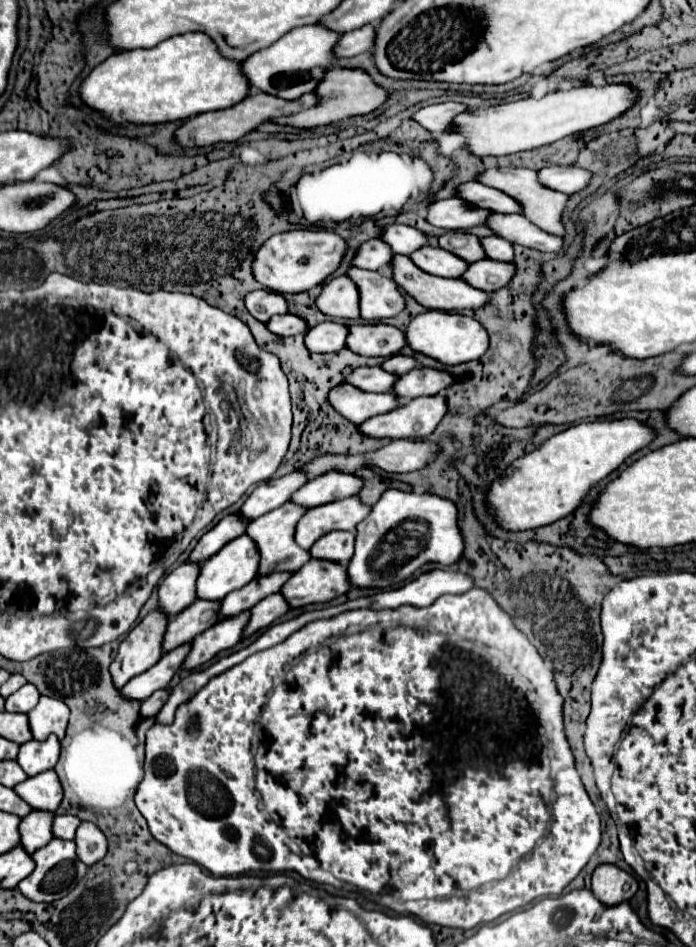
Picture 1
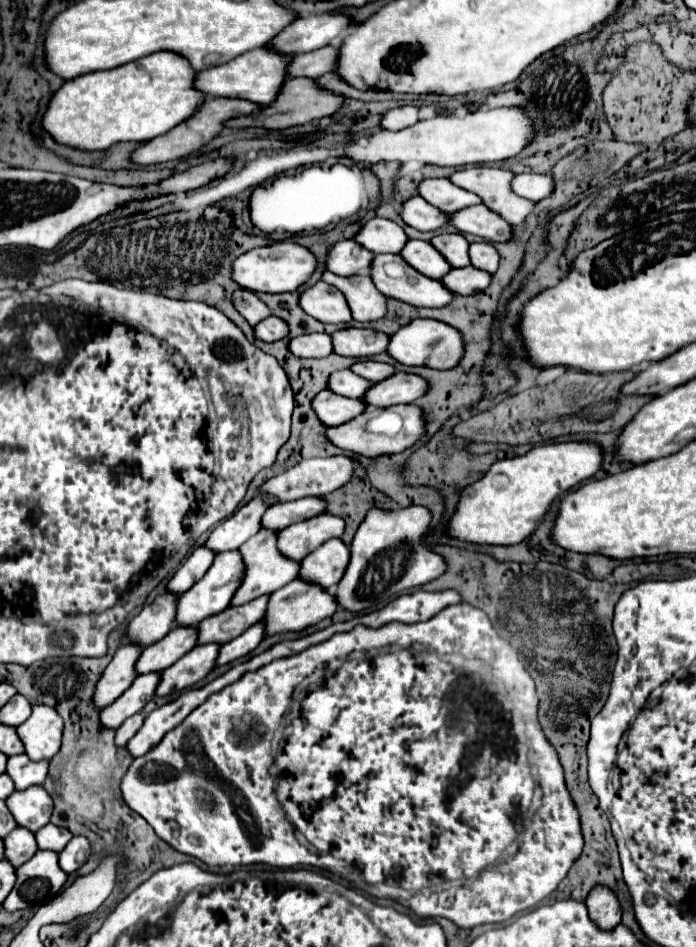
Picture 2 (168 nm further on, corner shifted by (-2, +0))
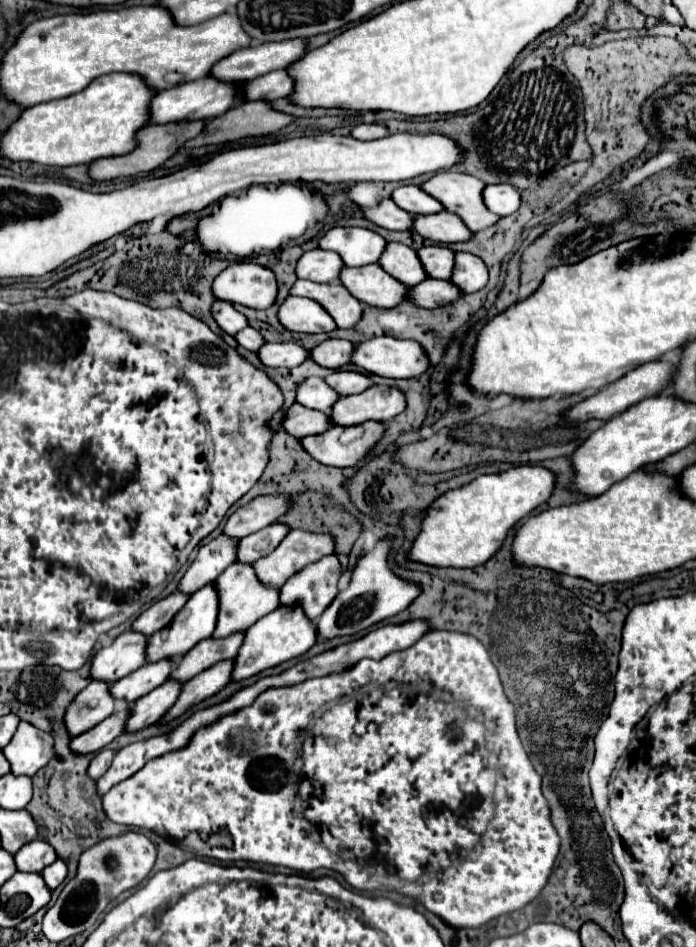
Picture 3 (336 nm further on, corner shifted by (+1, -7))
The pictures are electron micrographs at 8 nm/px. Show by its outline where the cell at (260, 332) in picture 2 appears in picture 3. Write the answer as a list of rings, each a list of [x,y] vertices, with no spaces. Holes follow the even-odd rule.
[[[245,328],[245,330],[241,330],[241,332],[237,332],[237,342],[243,346],[243,348],[247,348],[247,350],[253,350],[253,352],[257,352],[263,344],[265,344],[265,340],[263,340],[263,336],[255,330],[255,328]]]

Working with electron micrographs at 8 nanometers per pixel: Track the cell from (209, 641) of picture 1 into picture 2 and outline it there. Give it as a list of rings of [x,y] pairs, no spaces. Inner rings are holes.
[[[212,643],[194,647],[172,667],[164,669],[164,673],[160,673],[156,697],[166,697],[170,693],[184,691],[184,689],[196,685],[200,679],[204,679],[210,673],[210,669],[214,667],[218,649],[220,649],[220,645],[212,645]]]

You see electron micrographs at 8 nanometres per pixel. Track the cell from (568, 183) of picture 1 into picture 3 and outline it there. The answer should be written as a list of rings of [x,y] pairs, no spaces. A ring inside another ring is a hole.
[[[489,184],[485,188],[485,204],[491,212],[509,216],[521,206],[521,192],[511,184]]]

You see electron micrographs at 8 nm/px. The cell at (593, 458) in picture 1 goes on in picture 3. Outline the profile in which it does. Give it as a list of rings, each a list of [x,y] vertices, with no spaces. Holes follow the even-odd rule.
[[[535,464],[513,466],[505,472],[485,474],[437,498],[423,520],[423,530],[409,550],[409,558],[431,566],[475,568],[493,558],[513,526],[545,504],[555,488],[557,474]]]

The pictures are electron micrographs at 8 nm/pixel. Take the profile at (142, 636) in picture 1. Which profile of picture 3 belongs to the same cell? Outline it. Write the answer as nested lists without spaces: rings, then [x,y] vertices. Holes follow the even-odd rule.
[[[93,680],[83,692],[77,694],[73,704],[65,712],[65,724],[69,732],[73,732],[73,736],[87,732],[113,714],[115,698],[109,696],[109,686],[109,682]]]

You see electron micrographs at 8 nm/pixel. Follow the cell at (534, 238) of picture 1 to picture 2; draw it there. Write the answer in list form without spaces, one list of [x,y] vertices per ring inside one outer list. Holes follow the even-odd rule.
[[[472,205],[448,215],[448,223],[460,233],[478,235],[488,241],[508,241],[512,237],[510,225],[484,205]]]

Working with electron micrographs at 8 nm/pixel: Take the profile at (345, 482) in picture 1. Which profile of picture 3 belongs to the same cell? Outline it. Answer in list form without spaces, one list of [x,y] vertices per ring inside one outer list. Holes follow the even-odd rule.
[[[273,522],[273,524],[265,526],[265,528],[261,528],[259,532],[253,532],[249,536],[245,536],[245,540],[239,542],[237,560],[243,560],[243,562],[253,564],[261,556],[273,552],[279,546],[279,542],[287,536],[289,530],[291,530],[289,524]]]

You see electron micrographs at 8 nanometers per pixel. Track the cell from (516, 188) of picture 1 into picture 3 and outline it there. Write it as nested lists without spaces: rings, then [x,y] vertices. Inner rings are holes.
[[[439,172],[423,184],[425,192],[441,200],[441,204],[445,204],[445,210],[459,214],[475,232],[489,228],[503,218],[491,212],[483,202],[485,186],[487,184],[483,180],[461,172]]]

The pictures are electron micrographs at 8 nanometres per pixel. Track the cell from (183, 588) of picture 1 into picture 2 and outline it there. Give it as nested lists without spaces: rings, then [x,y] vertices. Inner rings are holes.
[[[164,593],[132,617],[126,627],[126,643],[136,643],[146,649],[148,645],[160,641],[176,621],[176,601],[178,599],[174,595]]]

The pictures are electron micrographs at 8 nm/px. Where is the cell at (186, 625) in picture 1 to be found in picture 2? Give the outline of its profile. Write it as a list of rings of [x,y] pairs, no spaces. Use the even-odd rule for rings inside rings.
[[[174,627],[164,639],[144,649],[136,661],[136,673],[160,673],[166,667],[174,665],[180,657],[184,657],[196,645],[196,627]]]

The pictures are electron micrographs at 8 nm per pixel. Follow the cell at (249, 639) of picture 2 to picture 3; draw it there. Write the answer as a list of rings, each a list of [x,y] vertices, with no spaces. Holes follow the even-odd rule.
[[[235,658],[231,660],[221,660],[219,664],[215,664],[213,668],[207,668],[207,672],[199,672],[197,676],[193,676],[193,680],[189,680],[179,696],[179,700],[173,704],[173,708],[163,716],[163,720],[173,720],[177,716],[181,716],[185,710],[189,710],[191,706],[199,704],[201,700],[213,696],[215,692],[219,692],[229,680],[231,680],[231,672],[235,666]]]

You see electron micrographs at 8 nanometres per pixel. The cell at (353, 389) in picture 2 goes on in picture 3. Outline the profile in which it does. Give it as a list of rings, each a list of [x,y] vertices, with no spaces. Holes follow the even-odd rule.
[[[309,378],[305,380],[305,384],[301,384],[301,388],[297,390],[297,402],[307,406],[307,408],[315,408],[321,410],[325,414],[329,414],[333,410],[333,404],[339,400],[341,396],[329,386],[325,384],[323,378]]]

